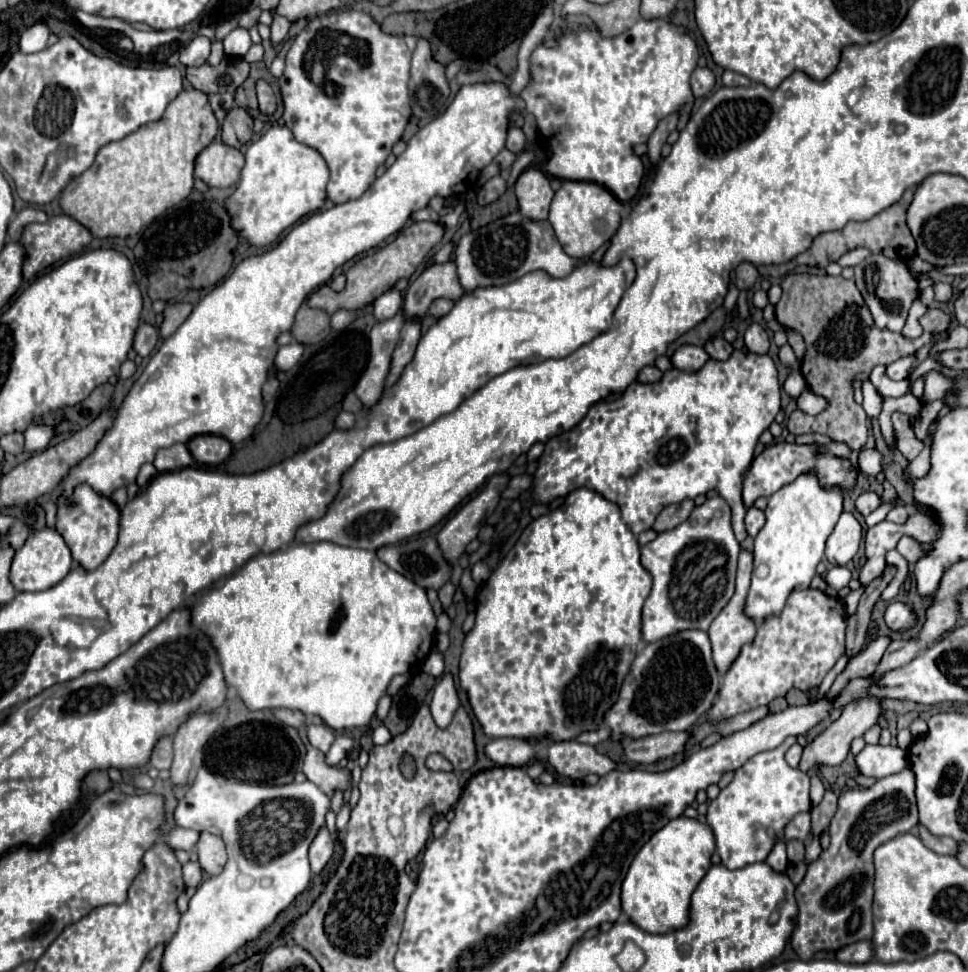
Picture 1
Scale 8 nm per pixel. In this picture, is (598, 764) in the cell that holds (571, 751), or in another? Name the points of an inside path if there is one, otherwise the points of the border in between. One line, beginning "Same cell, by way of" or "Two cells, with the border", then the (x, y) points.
Same cell, by way of (576, 747)

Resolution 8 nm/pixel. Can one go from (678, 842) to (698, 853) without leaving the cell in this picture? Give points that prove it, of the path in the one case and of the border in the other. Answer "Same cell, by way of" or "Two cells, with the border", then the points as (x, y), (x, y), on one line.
Same cell, by way of (688, 846)

